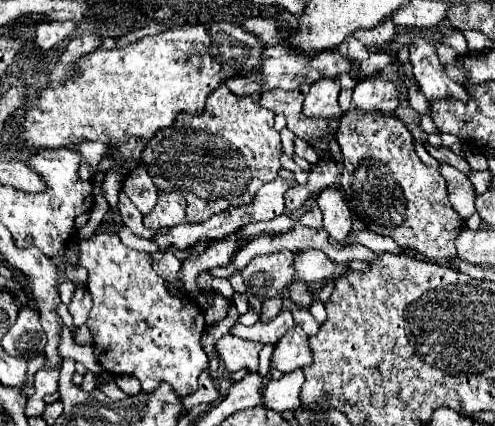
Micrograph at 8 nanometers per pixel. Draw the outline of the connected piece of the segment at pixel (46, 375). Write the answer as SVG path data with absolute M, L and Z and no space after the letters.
M38 370L34 376L34 388L38 396L58 392L58 372L60 370Z

